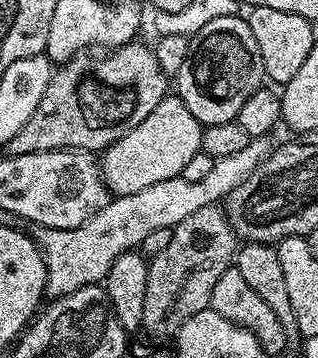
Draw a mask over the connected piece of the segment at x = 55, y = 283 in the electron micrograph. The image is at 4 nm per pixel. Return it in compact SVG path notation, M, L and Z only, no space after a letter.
M265 138L250 139L243 150L213 161L213 169L196 182L187 182L176 176L167 182L155 182L155 186L147 186L147 190L139 190L139 194L113 196L90 220L74 228L34 227L31 235L40 246L49 271L45 283L46 297L66 296L88 284L101 284L111 270L111 262L115 262L119 254L140 249L147 234L155 234L155 230L164 228L173 229L183 222L183 218L195 214L195 210L203 210L203 206L220 205L231 190L239 186L239 182L243 182L268 158L271 151L269 142Z

